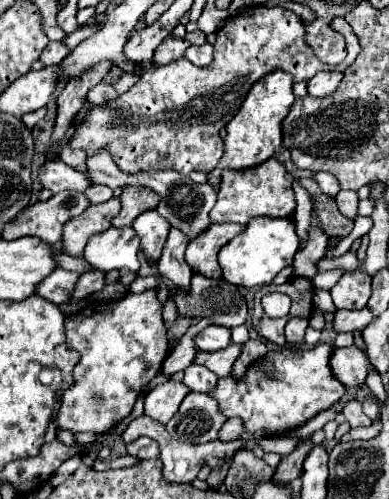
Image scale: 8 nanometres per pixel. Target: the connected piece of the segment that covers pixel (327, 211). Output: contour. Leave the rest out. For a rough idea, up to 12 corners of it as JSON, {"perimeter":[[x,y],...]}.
{"perimeter":[[301,178],[315,196],[317,220],[327,236],[345,238],[353,220],[339,212],[335,198],[323,194],[313,178]]}

